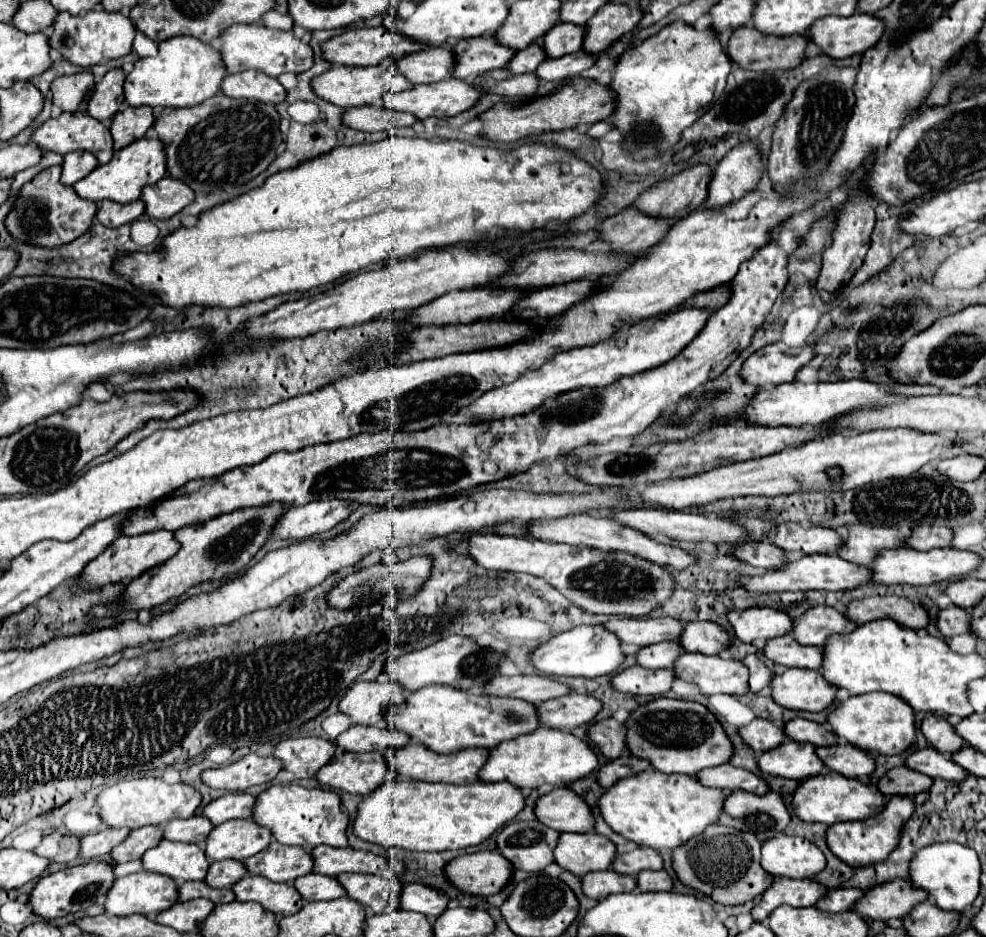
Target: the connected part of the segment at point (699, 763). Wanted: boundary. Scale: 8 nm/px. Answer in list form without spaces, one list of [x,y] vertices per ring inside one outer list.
[[[656,698],[632,710],[624,724],[628,730],[628,750],[638,758],[648,760],[664,774],[696,776],[700,770],[724,764],[732,756],[732,742],[726,738],[720,722],[706,706],[698,702]]]

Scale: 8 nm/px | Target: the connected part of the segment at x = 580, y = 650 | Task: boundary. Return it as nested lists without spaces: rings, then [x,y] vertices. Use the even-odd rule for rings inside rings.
[[[576,626],[566,632],[552,636],[550,640],[538,644],[538,648],[530,654],[528,662],[544,676],[582,676],[596,678],[604,674],[612,674],[624,660],[624,652],[620,648],[620,640],[606,632],[602,626]]]

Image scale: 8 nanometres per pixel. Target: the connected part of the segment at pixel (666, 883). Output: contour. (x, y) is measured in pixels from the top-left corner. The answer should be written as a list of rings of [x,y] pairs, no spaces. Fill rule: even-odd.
[[[642,870],[636,876],[636,884],[642,892],[658,892],[658,890],[672,890],[672,880],[664,870]]]

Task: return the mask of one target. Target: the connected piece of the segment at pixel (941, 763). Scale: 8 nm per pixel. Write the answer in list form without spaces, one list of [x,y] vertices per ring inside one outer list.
[[[924,748],[924,750],[916,750],[912,752],[904,766],[926,774],[930,778],[942,778],[942,780],[962,780],[966,776],[964,768],[958,768],[958,764],[954,764],[950,760],[950,756],[942,756],[938,750],[934,748]]]

